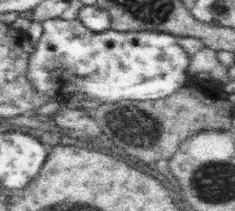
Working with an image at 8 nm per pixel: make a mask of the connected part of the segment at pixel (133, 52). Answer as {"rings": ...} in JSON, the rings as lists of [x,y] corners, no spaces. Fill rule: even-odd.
{"rings":[[[57,17],[45,20],[42,25],[42,35],[28,56],[24,72],[29,87],[32,88],[33,94],[41,99],[42,104],[50,101],[62,102],[68,107],[85,109],[91,113],[103,104],[167,98],[195,81],[189,71],[191,56],[185,52],[185,48],[179,44],[179,37],[173,33],[145,29],[129,32],[119,32],[115,29],[95,32],[85,27],[79,18],[63,20]]]}

